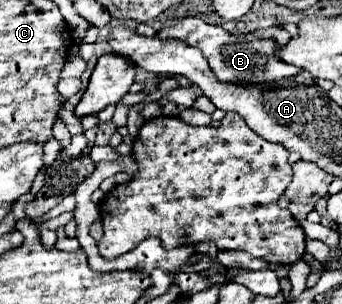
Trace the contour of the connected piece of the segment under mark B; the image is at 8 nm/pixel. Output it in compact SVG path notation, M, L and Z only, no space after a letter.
M187 16L187 18L181 18L181 22L177 22L175 26L157 30L155 36L157 38L175 38L189 46L197 46L221 82L231 82L231 84L239 84L239 86L259 86L259 84L273 84L277 80L299 74L297 66L291 66L277 58L277 52L275 52L277 42L273 38L261 38L255 32L229 34L221 26L213 26L201 18Z

